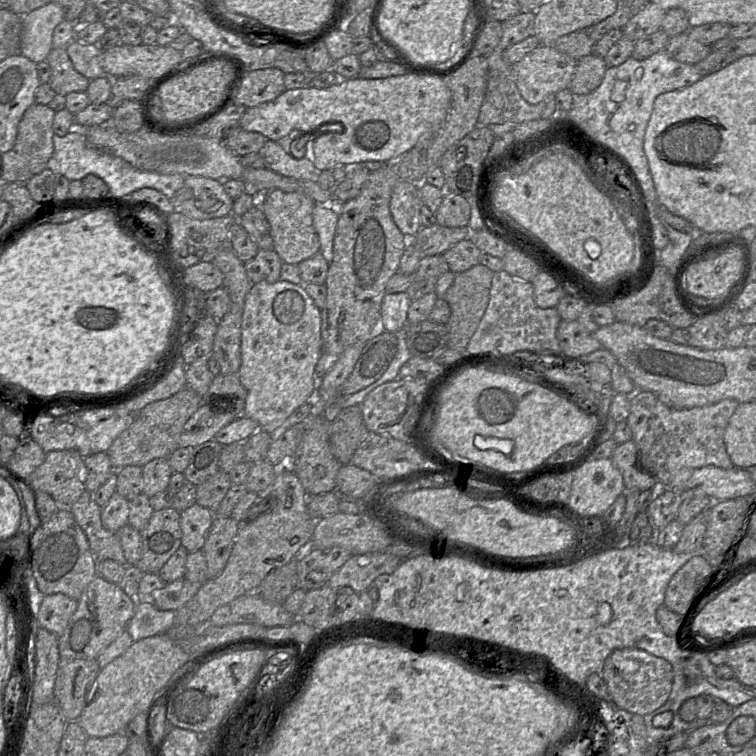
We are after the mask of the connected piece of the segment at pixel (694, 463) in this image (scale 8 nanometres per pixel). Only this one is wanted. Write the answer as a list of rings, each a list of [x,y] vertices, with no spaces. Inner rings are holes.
[[[636,390],[630,396],[626,422],[632,431],[632,440],[643,457],[643,467],[656,478],[658,487],[667,487],[682,468],[733,466],[725,448],[723,434],[738,403],[737,400],[727,398],[705,406],[674,409],[648,391]]]

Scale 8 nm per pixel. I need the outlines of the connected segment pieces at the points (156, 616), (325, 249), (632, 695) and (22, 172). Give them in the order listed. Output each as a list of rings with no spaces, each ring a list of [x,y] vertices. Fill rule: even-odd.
[[[137,603],[136,611],[127,625],[133,642],[165,634],[175,625],[175,611],[160,610],[154,604]]]
[[[315,203],[312,217],[314,228],[320,240],[320,253],[330,264],[334,257],[333,245],[339,219],[338,210],[328,204]]]
[[[637,648],[613,651],[605,660],[602,678],[608,687],[610,701],[633,714],[645,716],[668,700],[673,684],[673,667],[663,658]]]
[[[32,104],[25,112],[18,124],[15,144],[11,150],[3,155],[3,182],[26,183],[33,176],[47,168],[48,161],[54,153],[53,120],[55,111],[48,105]]]

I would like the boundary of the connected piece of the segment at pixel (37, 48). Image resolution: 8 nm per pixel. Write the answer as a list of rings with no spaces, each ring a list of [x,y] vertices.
[[[50,1],[22,17],[20,54],[34,63],[46,61],[53,48],[53,33],[64,20],[62,8]]]

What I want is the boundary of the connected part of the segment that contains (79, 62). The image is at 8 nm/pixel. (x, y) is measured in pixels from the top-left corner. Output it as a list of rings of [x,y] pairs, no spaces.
[[[73,40],[66,46],[74,68],[87,79],[107,76],[102,68],[102,48],[98,44],[84,44]]]

